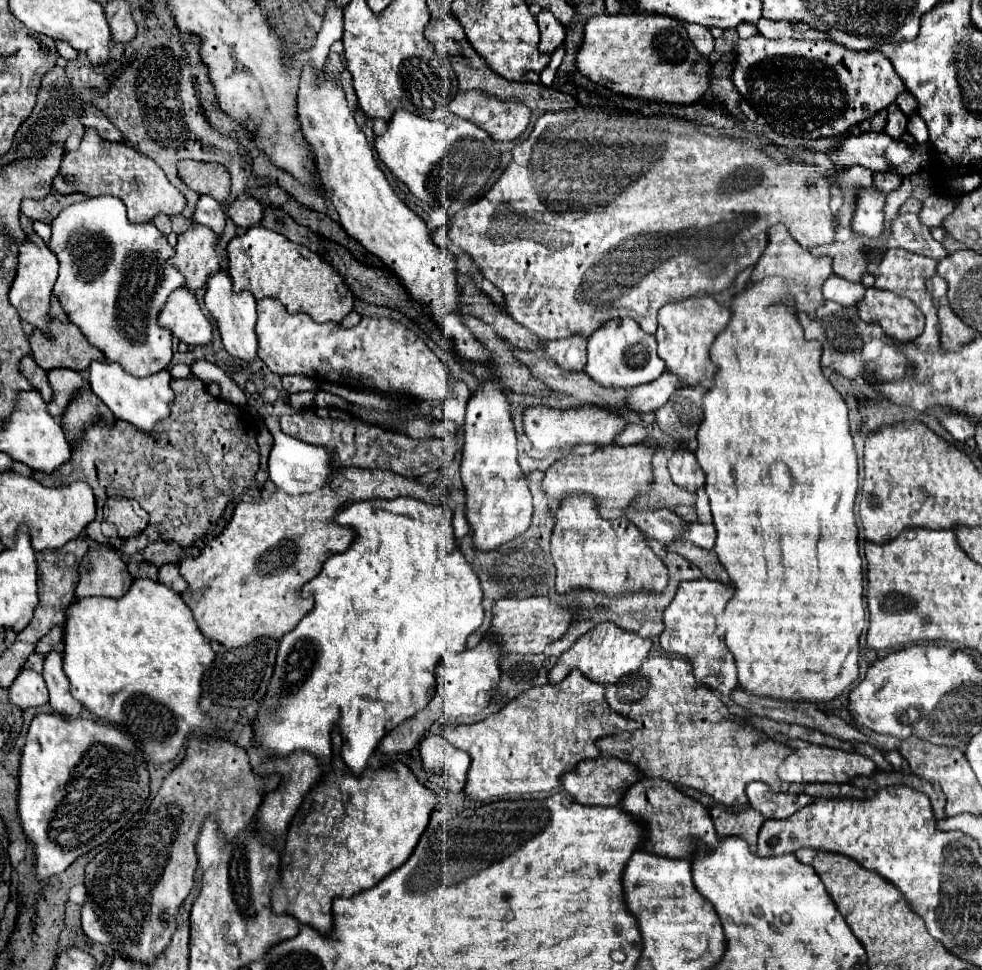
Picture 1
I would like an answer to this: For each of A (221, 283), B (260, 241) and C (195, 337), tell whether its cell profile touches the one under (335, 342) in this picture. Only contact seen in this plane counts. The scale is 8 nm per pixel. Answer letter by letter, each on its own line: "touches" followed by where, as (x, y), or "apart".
A: touches (255, 330)
B: touches (297, 312)
C: apart

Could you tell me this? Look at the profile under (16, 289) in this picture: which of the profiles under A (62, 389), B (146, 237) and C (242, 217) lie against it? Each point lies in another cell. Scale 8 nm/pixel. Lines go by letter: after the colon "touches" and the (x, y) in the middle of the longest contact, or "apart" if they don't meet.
A: apart
B: touches (58, 265)
C: apart

